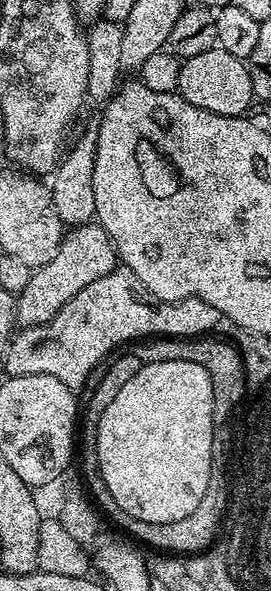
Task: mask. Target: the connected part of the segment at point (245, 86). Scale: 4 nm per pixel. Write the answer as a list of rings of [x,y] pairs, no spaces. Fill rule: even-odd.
[[[219,48],[210,52],[202,52],[199,56],[190,56],[180,63],[180,75],[176,85],[181,98],[185,98],[194,108],[202,108],[206,112],[214,112],[218,116],[247,115],[248,105],[254,102],[252,81],[245,59],[230,56],[230,52]]]

